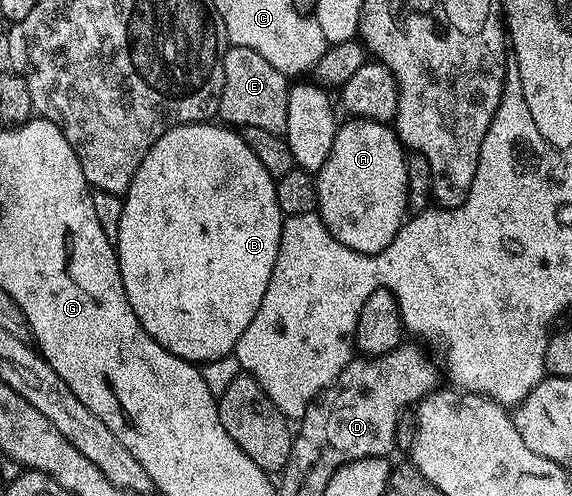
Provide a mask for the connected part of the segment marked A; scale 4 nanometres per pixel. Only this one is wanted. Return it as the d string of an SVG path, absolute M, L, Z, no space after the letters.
M347 118L338 125L328 158L314 177L317 211L337 242L363 256L376 256L393 242L408 211L407 157L394 127L384 121Z

